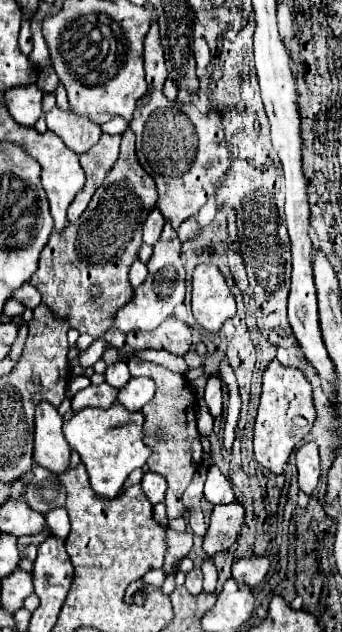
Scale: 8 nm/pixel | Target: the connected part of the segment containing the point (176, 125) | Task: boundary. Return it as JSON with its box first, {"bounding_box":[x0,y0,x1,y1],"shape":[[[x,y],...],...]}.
{"bounding_box":[130,21,230,227],"shape":[[[156,21],[150,25],[150,31],[144,39],[144,67],[148,93],[140,99],[134,119],[130,121],[130,129],[140,131],[136,137],[136,155],[140,165],[156,181],[156,207],[172,221],[172,227],[178,227],[184,219],[198,213],[198,209],[216,193],[230,169],[230,153],[226,147],[220,115],[216,111],[202,115],[194,105],[184,105],[164,97],[162,87],[168,71]]]}

